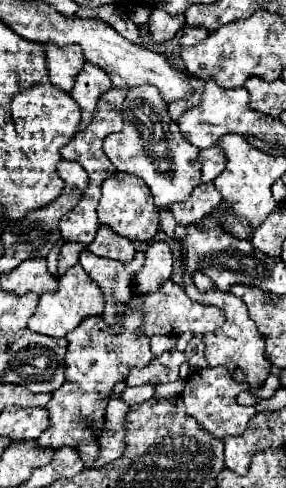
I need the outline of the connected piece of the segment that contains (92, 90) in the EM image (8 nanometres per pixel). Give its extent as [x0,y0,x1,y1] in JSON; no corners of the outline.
[71,61,111,129]

